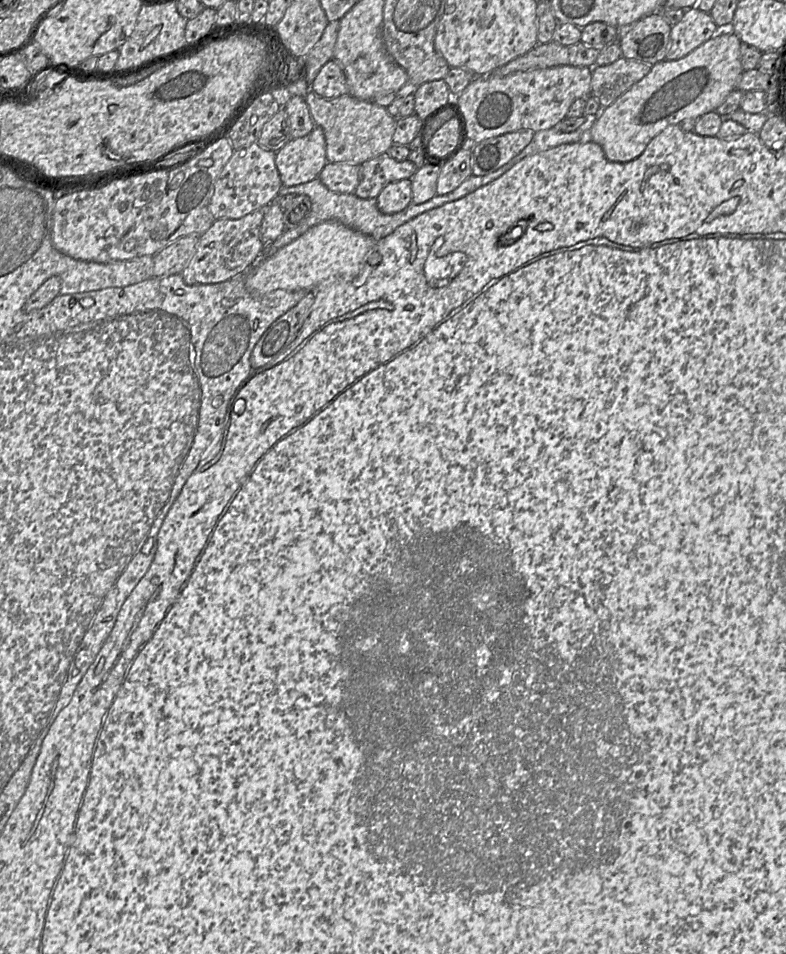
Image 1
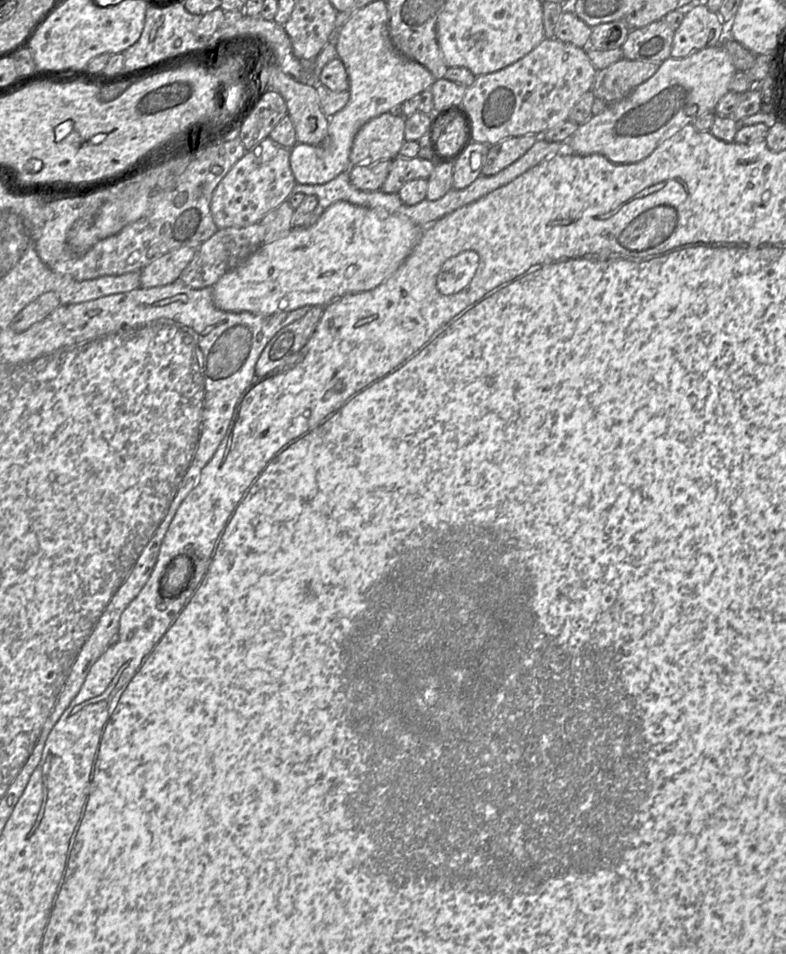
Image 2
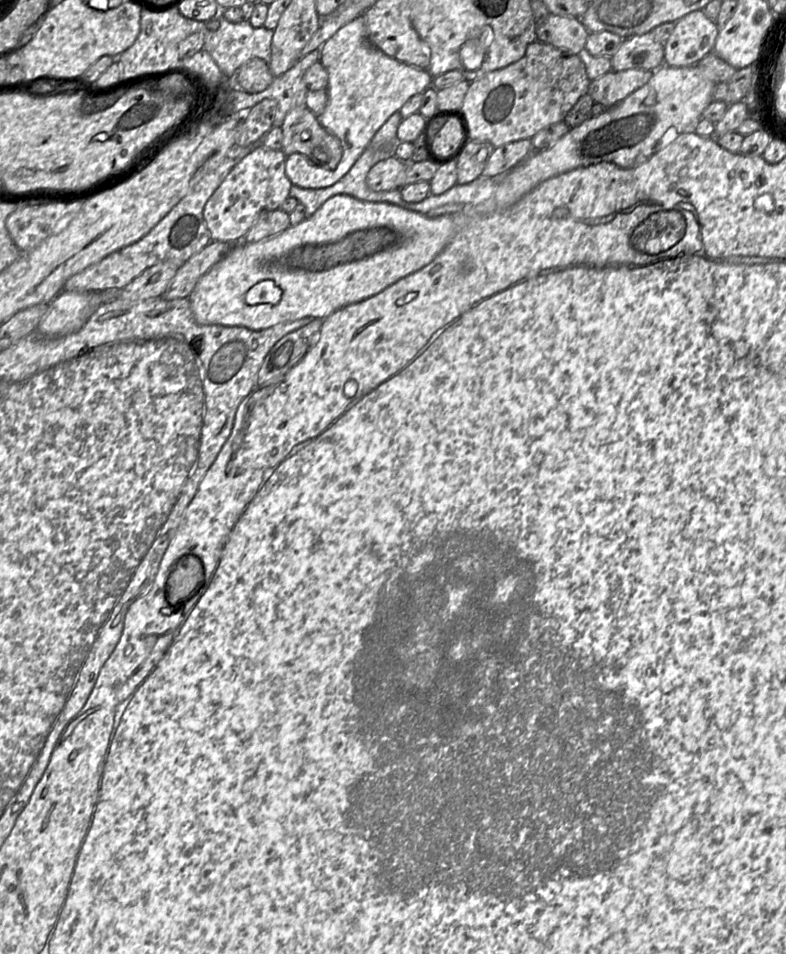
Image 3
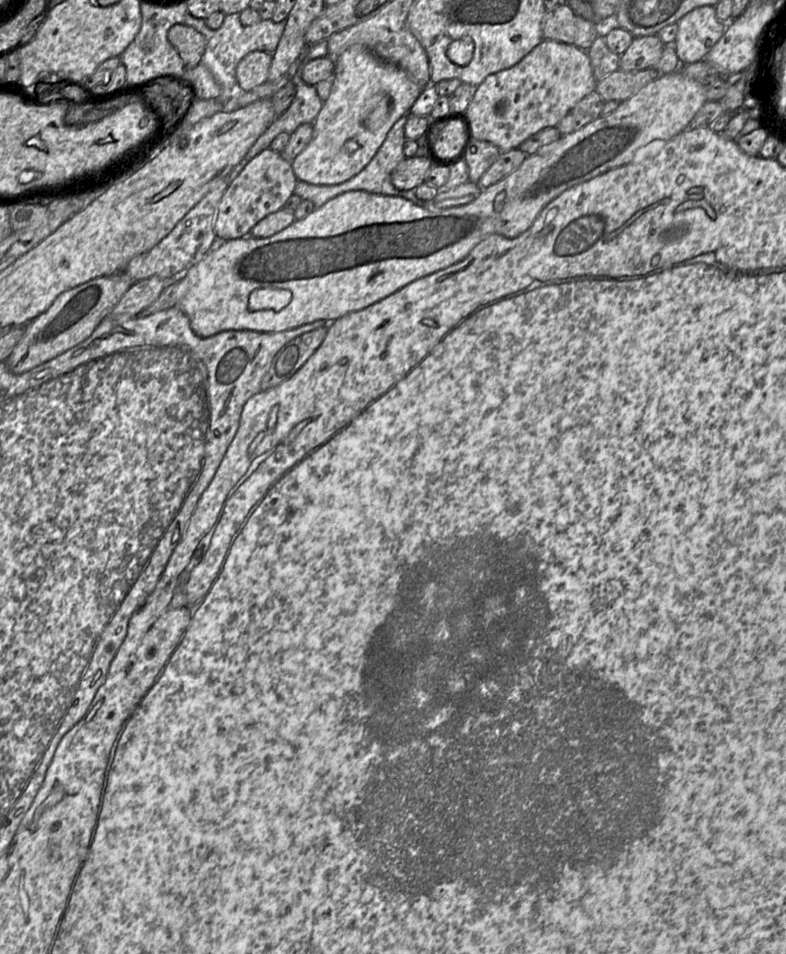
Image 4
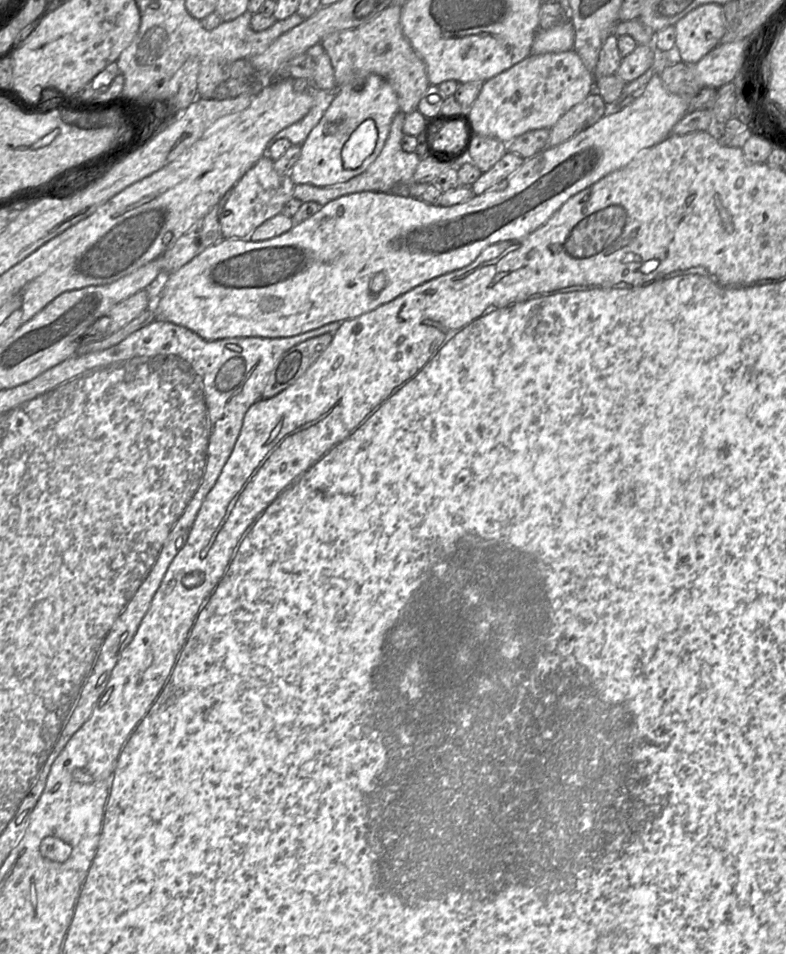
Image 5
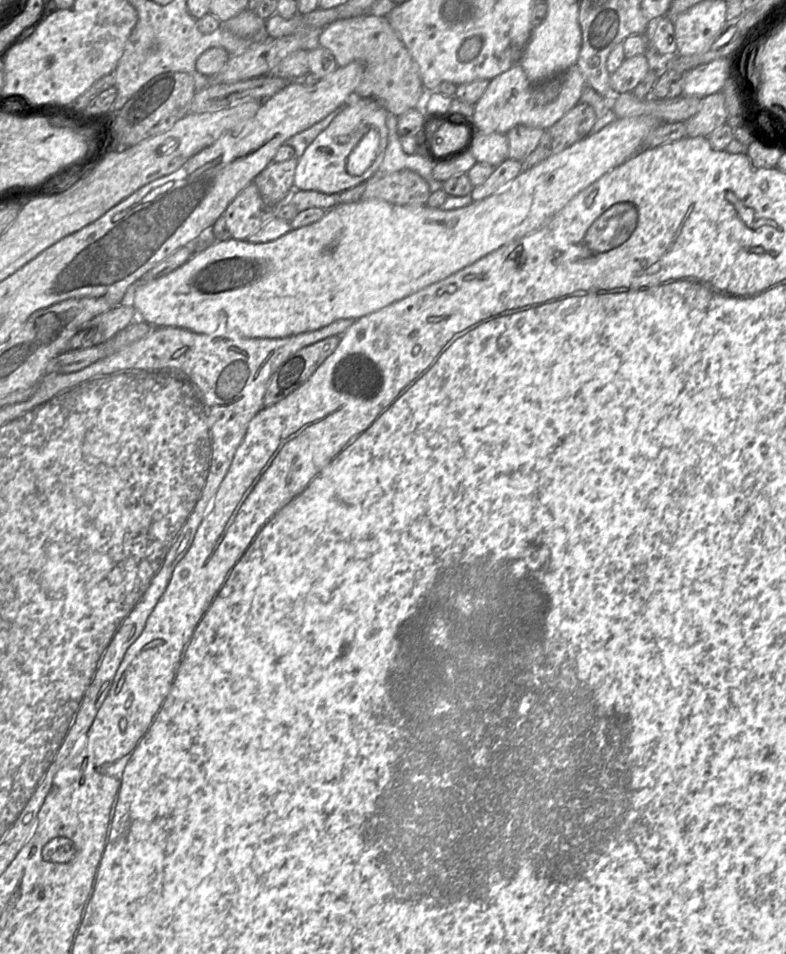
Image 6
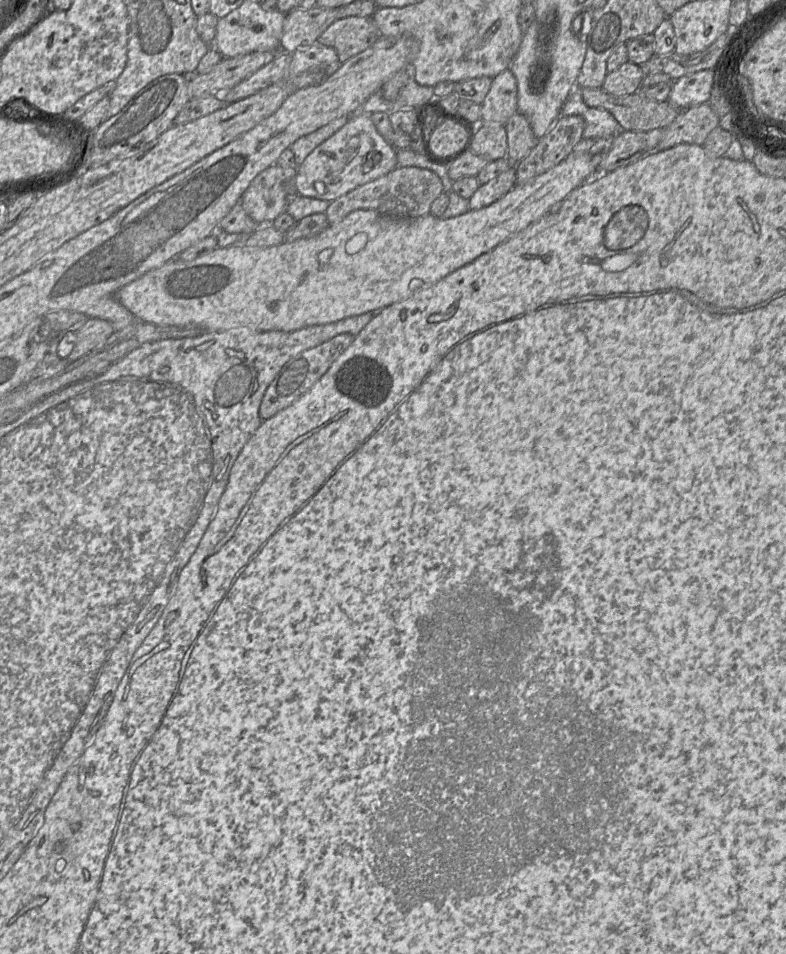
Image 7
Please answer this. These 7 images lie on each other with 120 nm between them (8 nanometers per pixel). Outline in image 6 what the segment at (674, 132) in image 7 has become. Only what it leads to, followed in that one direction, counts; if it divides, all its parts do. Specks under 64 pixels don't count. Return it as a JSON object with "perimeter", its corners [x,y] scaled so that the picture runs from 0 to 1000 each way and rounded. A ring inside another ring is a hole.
{"perimeter":[[[911,96],[894,102],[891,115],[872,129],[874,144],[901,144],[908,136],[925,129],[921,100]]]}

